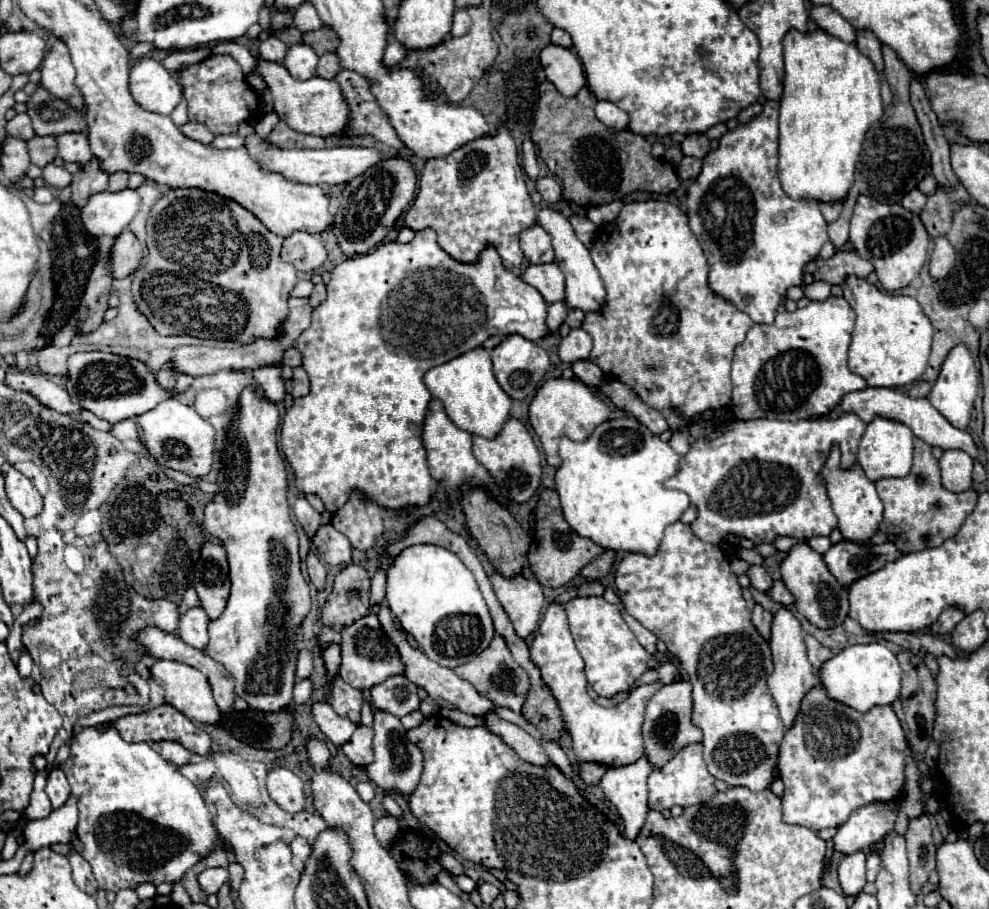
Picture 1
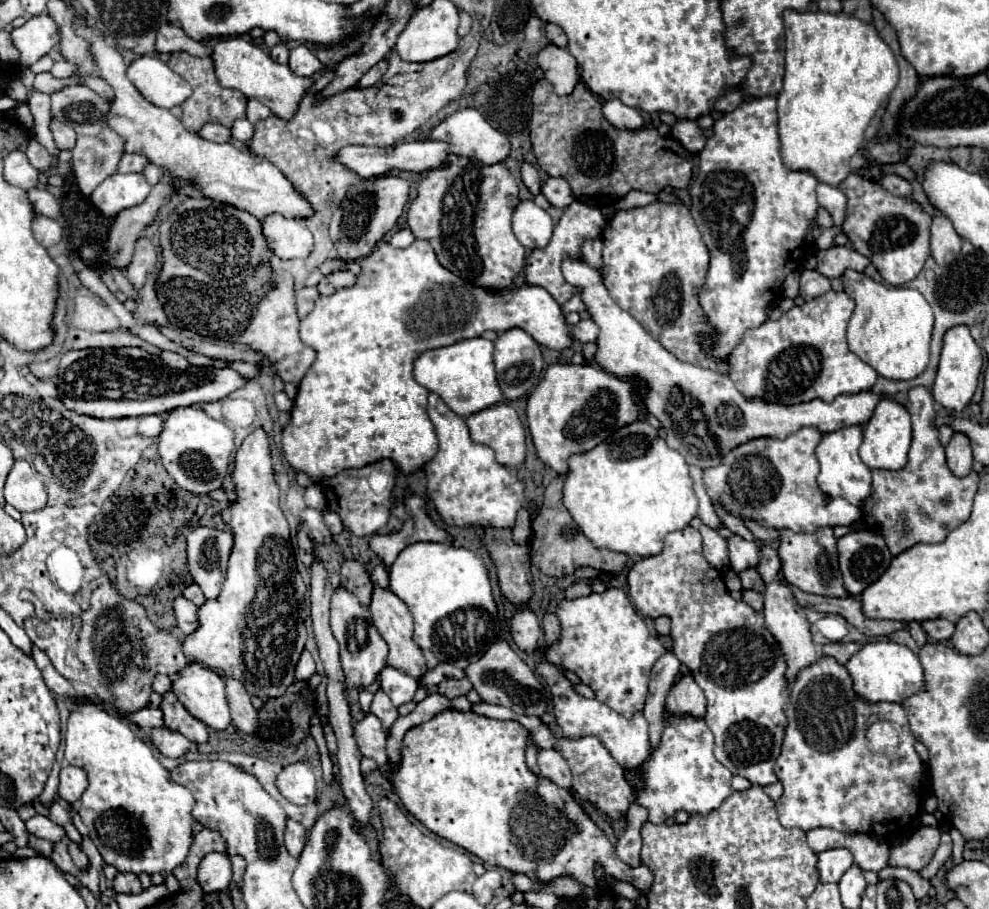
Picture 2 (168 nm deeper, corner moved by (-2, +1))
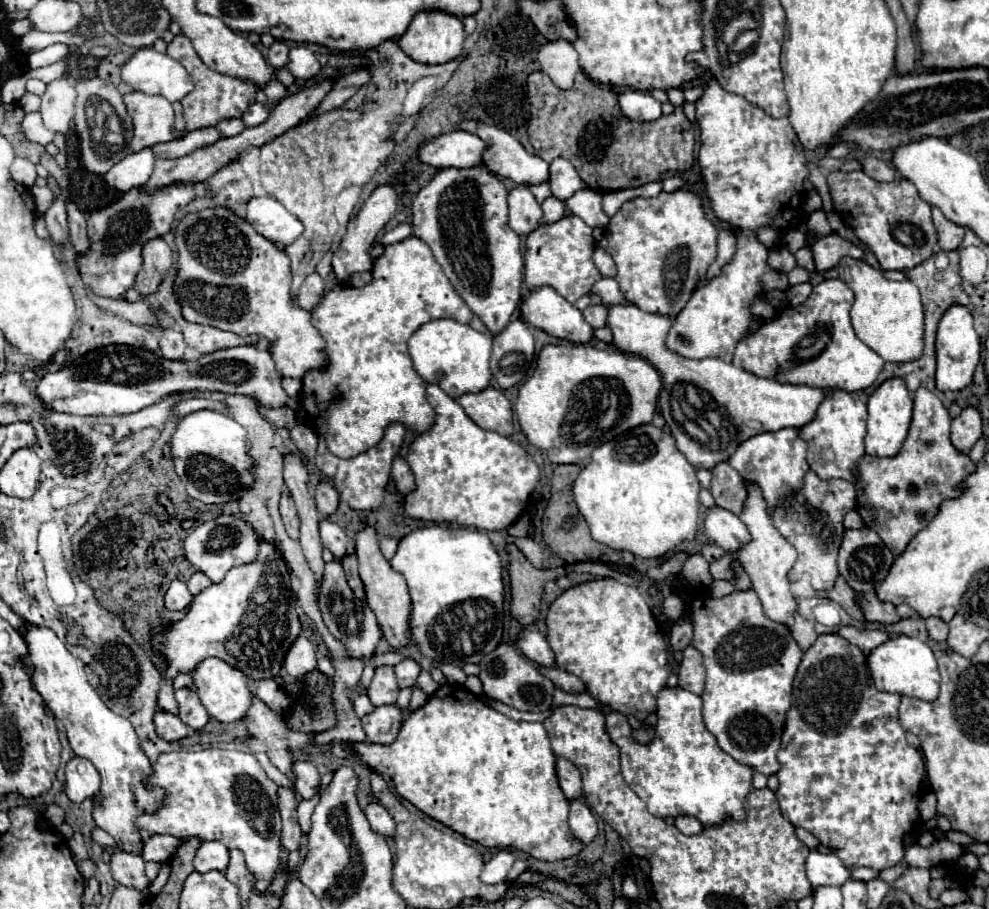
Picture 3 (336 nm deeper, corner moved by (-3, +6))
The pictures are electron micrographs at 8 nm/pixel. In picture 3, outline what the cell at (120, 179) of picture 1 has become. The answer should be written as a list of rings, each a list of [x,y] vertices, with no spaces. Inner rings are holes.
[[[132,92],[124,96],[124,102],[134,122],[134,138],[130,142],[132,152],[174,140],[174,110],[164,96]]]

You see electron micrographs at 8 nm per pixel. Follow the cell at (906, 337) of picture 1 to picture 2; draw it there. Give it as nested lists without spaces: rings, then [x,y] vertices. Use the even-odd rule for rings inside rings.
[[[847,269],[841,279],[843,279],[845,293],[849,297],[853,297],[857,303],[857,307],[851,315],[849,327],[847,327],[849,349],[885,379],[901,381],[901,379],[919,377],[927,369],[927,363],[929,363],[929,341],[931,341],[931,331],[933,331],[933,311],[931,311],[929,303],[925,301],[925,297],[917,289],[891,287],[885,283],[877,283],[853,269]]]

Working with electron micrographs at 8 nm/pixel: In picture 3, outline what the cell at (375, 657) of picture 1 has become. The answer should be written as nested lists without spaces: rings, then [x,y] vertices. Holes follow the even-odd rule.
[[[334,560],[334,562],[326,564],[324,578],[322,578],[322,584],[316,590],[316,594],[318,594],[318,608],[322,612],[324,624],[348,648],[350,656],[354,656],[354,658],[372,656],[376,652],[376,646],[378,646],[380,636],[382,636],[380,628],[378,628],[378,622],[376,622],[376,616],[368,608],[366,602],[362,602],[354,596],[354,592],[350,590],[350,586],[346,582],[346,576],[344,576],[344,570],[342,570],[340,562]]]

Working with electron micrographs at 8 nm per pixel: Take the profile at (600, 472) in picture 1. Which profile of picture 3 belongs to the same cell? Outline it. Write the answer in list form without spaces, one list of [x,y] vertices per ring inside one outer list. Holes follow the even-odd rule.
[[[644,424],[628,430],[620,438],[602,444],[592,452],[590,464],[578,474],[574,482],[574,500],[580,514],[586,518],[592,538],[614,550],[628,550],[642,558],[662,558],[670,554],[678,544],[692,540],[698,528],[698,490],[700,482],[696,478],[694,466],[676,450],[676,440],[652,426]]]

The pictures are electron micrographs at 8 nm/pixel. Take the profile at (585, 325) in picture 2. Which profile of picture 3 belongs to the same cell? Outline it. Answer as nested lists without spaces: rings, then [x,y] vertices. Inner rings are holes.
[[[590,304],[586,310],[584,310],[584,320],[592,326],[592,328],[602,328],[606,326],[606,320],[608,318],[608,308],[604,304]]]

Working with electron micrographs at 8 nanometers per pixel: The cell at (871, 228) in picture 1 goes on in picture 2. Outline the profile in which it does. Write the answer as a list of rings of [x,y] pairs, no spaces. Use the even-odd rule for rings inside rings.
[[[851,173],[839,189],[845,191],[849,201],[843,233],[853,243],[853,249],[865,257],[871,255],[871,263],[889,285],[897,287],[915,279],[929,257],[931,217],[921,209],[921,205],[911,199],[895,197],[879,183],[863,179],[855,173]]]

